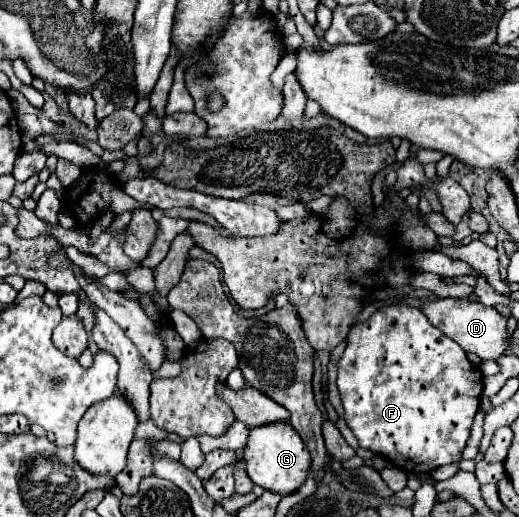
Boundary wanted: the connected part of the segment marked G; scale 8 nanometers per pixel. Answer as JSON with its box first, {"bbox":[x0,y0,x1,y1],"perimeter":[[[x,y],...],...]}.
{"bbox":[244,421,310,495],"perimeter":[[[288,421],[266,423],[266,425],[250,429],[248,443],[244,447],[244,463],[246,463],[246,471],[248,471],[250,479],[256,485],[260,485],[268,491],[280,493],[280,495],[288,495],[288,493],[296,491],[308,477],[310,453],[306,449],[304,441],[300,439],[300,435],[292,429],[292,425]]]}

